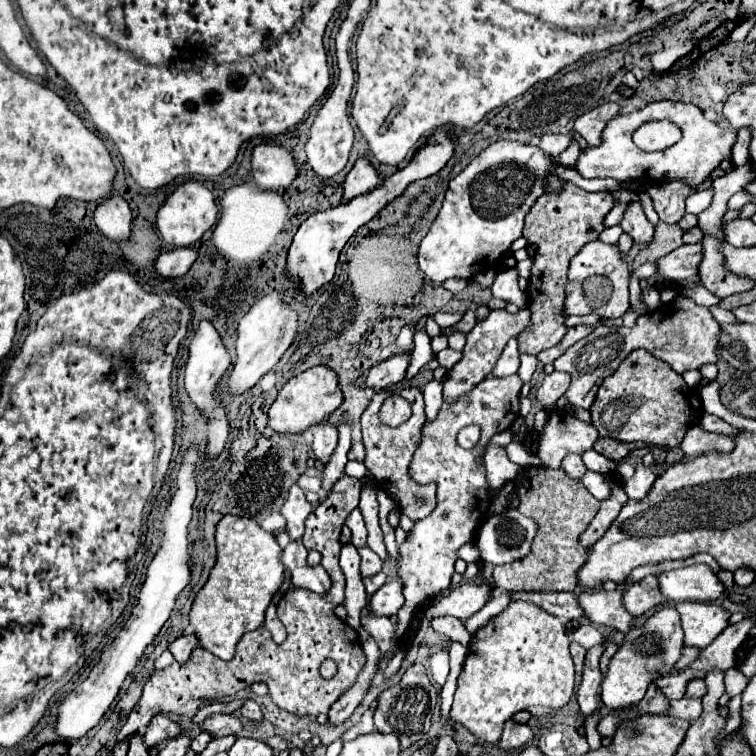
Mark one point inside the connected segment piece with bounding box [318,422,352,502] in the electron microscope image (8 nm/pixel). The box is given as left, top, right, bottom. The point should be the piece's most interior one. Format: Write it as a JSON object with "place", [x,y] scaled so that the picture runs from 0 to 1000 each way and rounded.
{"place":[442,622]}

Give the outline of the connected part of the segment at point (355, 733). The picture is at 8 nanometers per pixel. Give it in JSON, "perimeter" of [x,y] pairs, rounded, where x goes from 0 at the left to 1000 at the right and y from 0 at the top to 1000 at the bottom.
{"perimeter":[[[484,939],[484,942],[479,944],[479,952],[476,952],[468,963],[463,963],[460,968],[452,971],[452,979],[460,981],[460,979],[468,979],[468,976],[474,976],[474,974],[479,974],[479,971],[489,971],[489,968],[495,968],[497,963],[495,963],[492,947],[495,947],[495,942],[492,942],[492,939]]]}

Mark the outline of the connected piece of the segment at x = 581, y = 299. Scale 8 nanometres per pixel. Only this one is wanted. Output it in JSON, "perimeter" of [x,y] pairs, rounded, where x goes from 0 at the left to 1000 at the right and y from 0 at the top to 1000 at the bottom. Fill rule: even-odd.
{"perimeter":[[[796,317],[778,320],[754,347],[749,381],[749,415],[791,415],[796,421],[820,421],[831,413],[831,349],[815,323]]]}

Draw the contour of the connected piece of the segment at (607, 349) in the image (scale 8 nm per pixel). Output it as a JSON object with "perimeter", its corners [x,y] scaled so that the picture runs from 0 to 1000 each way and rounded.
{"perimeter":[[[897,392],[892,399],[886,399],[881,405],[873,405],[870,410],[847,418],[841,431],[836,431],[836,434],[788,431],[780,444],[775,444],[767,452],[757,455],[741,474],[735,474],[733,487],[746,489],[757,497],[754,513],[749,519],[749,526],[754,529],[754,534],[762,537],[762,540],[775,540],[778,542],[786,532],[786,524],[788,524],[788,519],[783,519],[783,513],[796,500],[810,495],[817,487],[817,481],[836,463],[841,463],[847,458],[854,458],[854,463],[860,468],[865,468],[876,479],[886,481],[886,487],[892,487],[897,495],[902,495],[907,489],[926,487],[929,481],[950,476],[950,471],[947,471],[950,439],[952,439],[952,429],[942,421],[937,407],[929,407],[929,405],[918,402],[907,392]]]}

